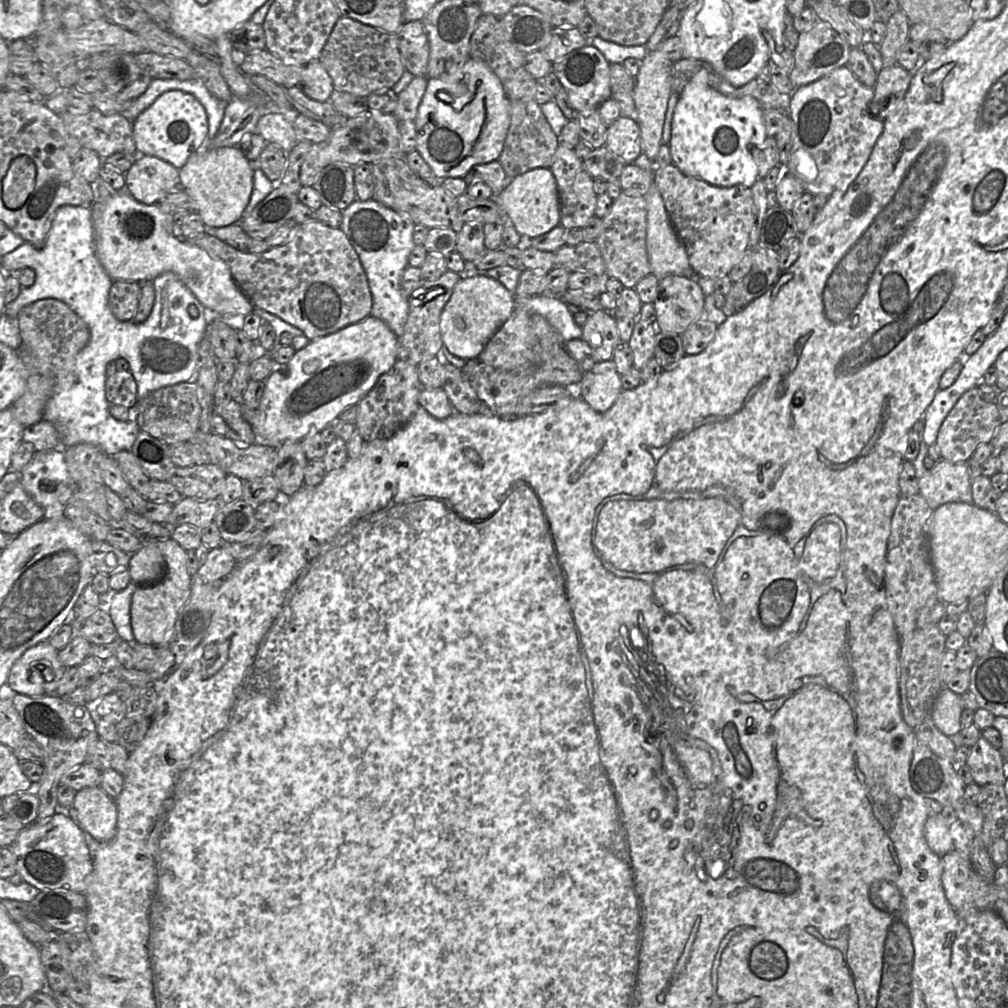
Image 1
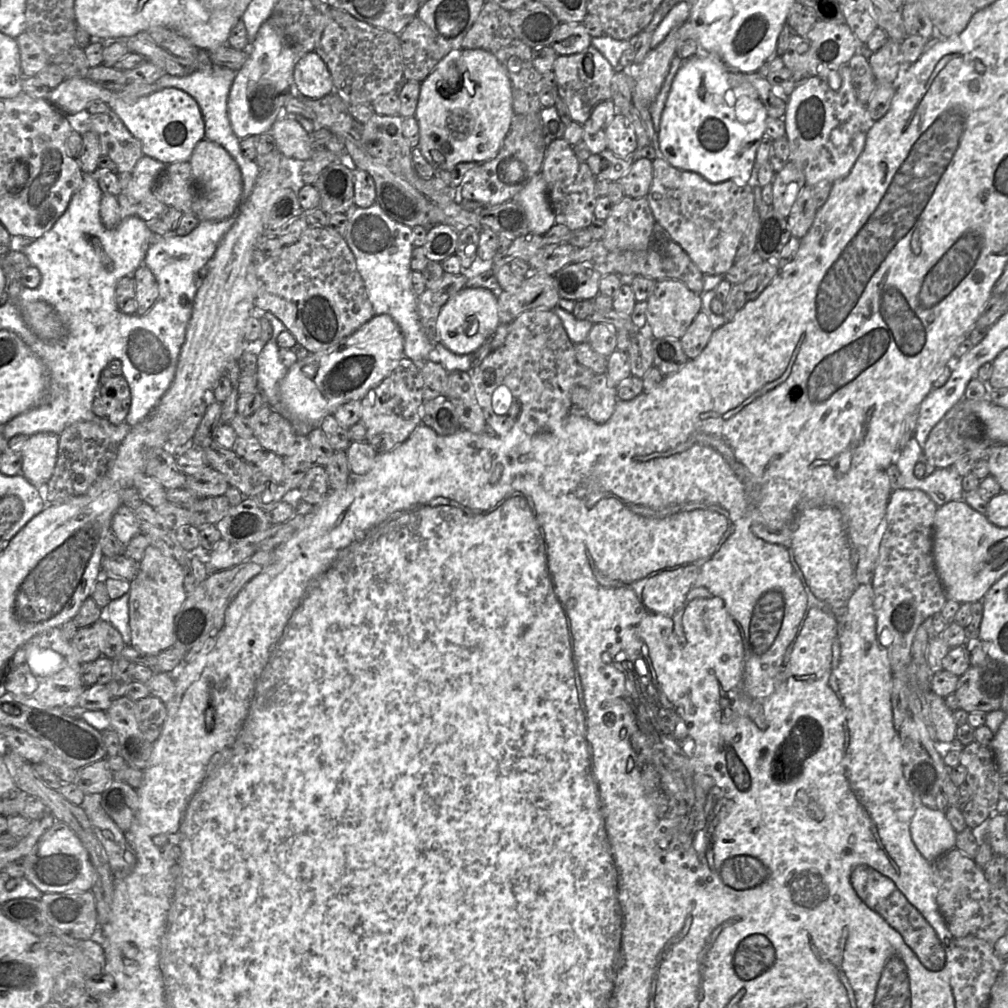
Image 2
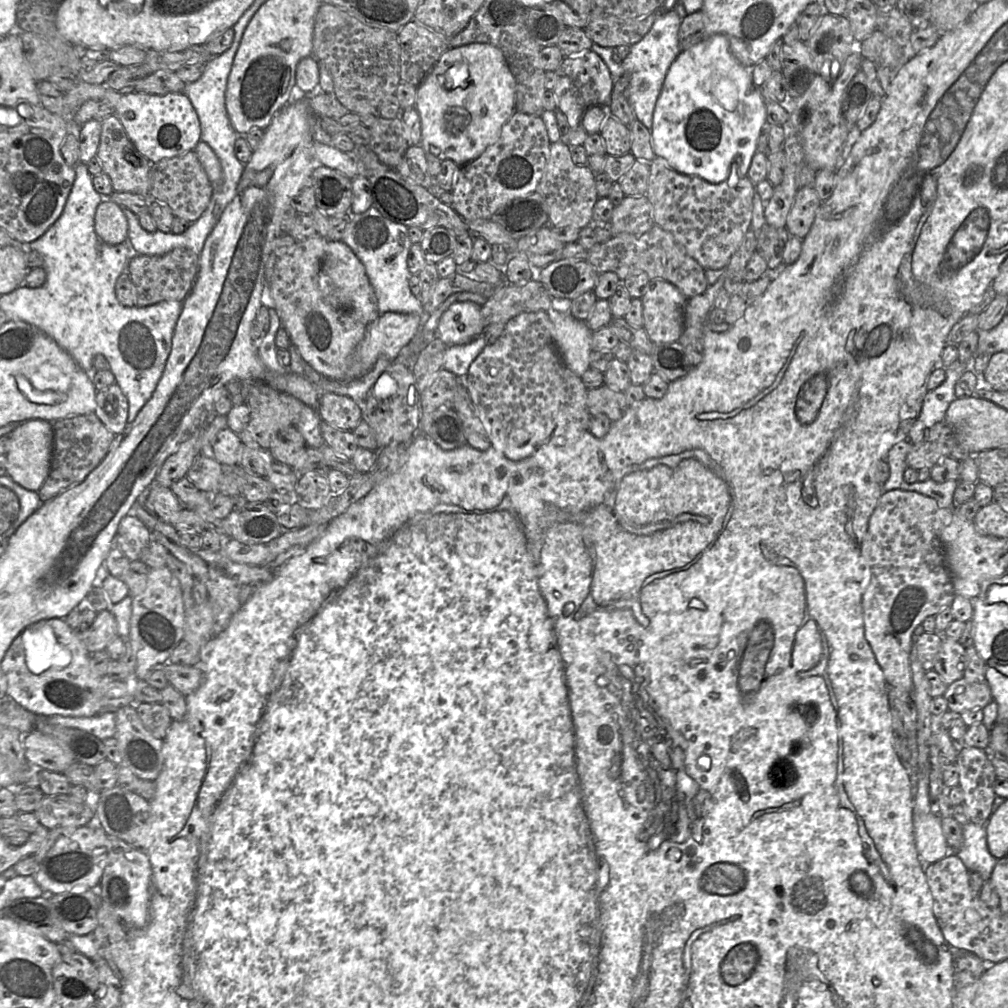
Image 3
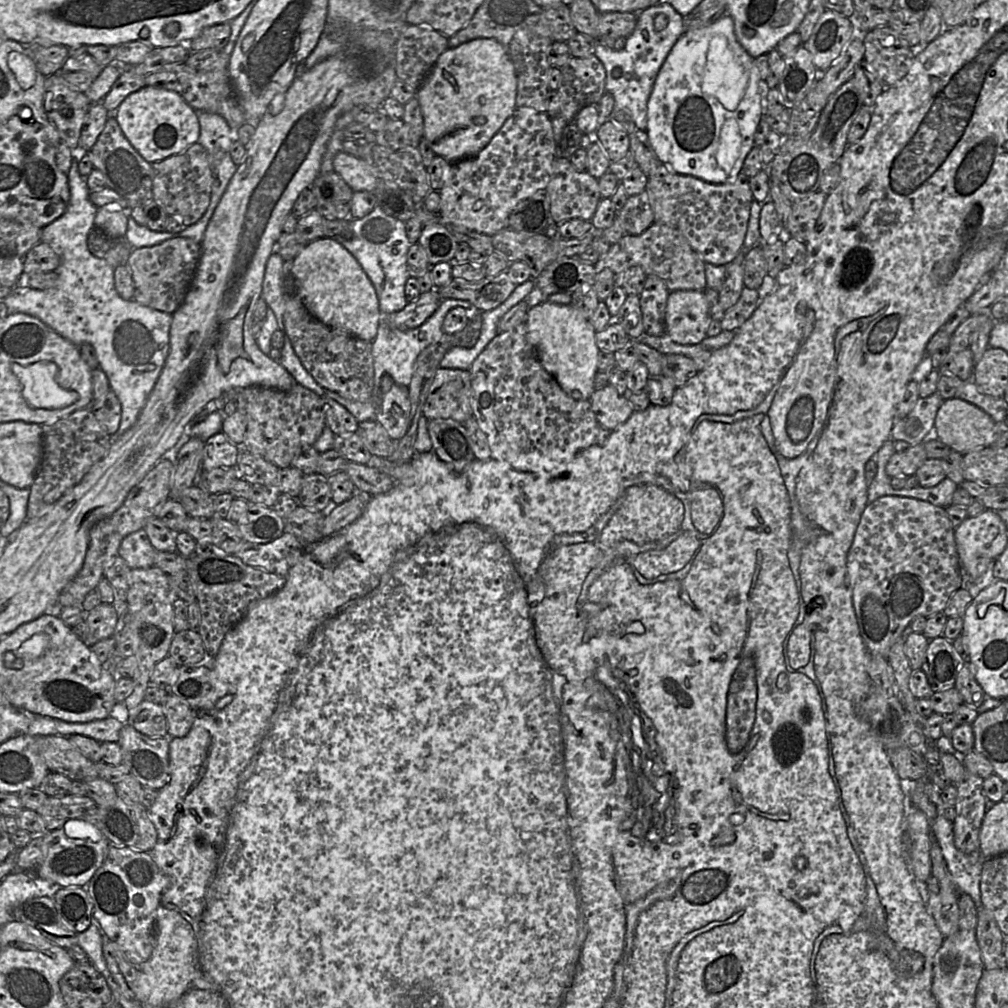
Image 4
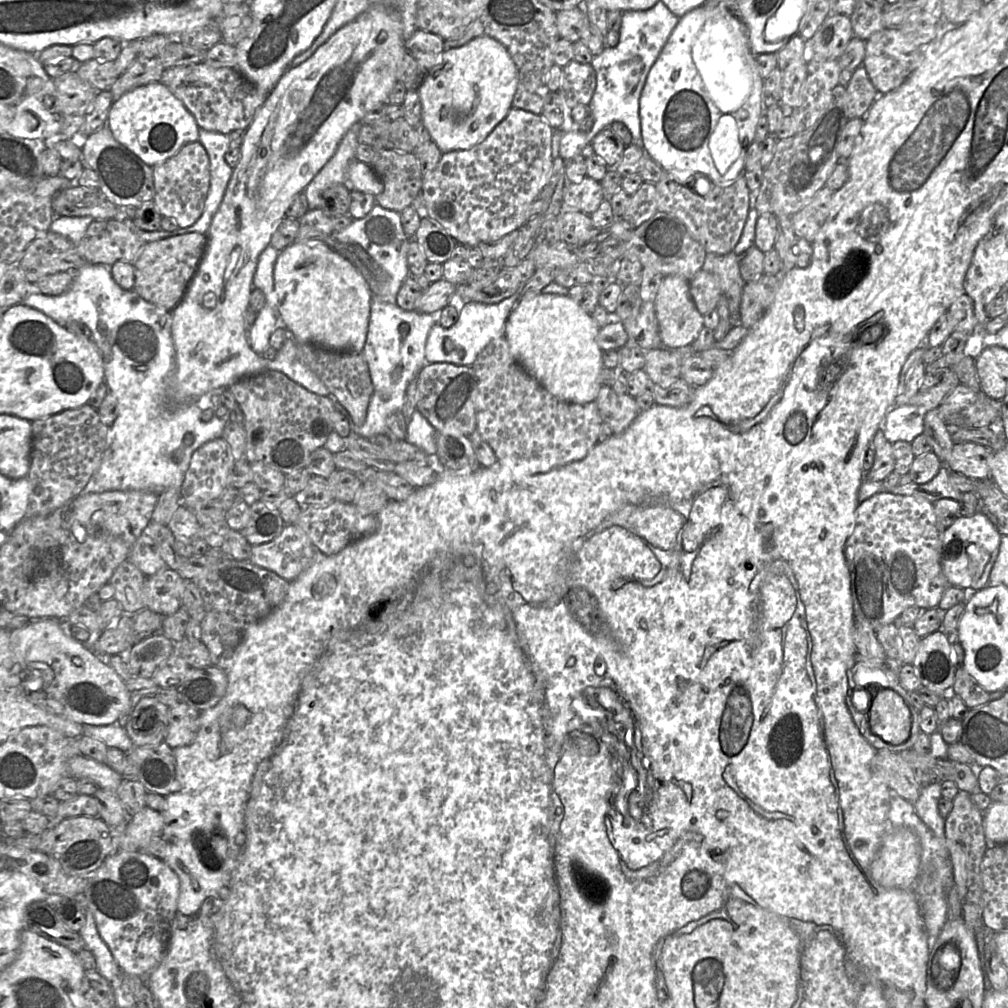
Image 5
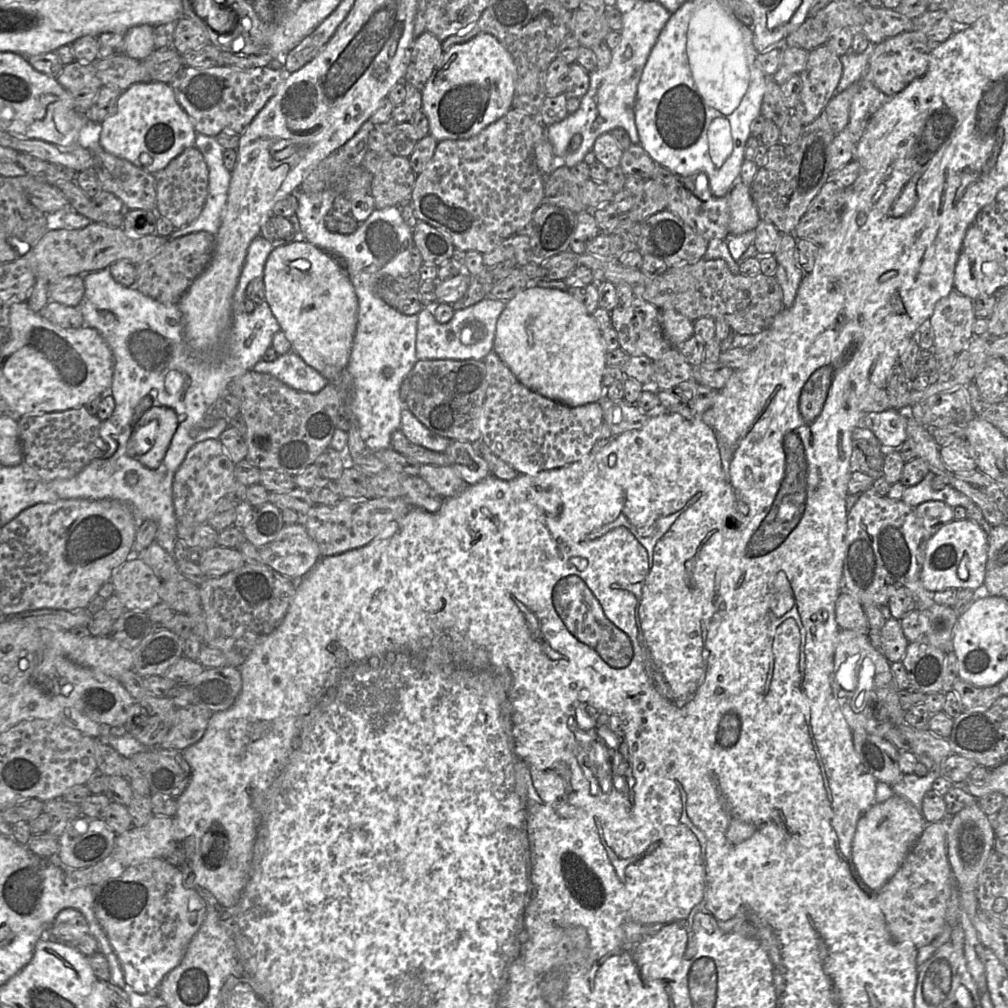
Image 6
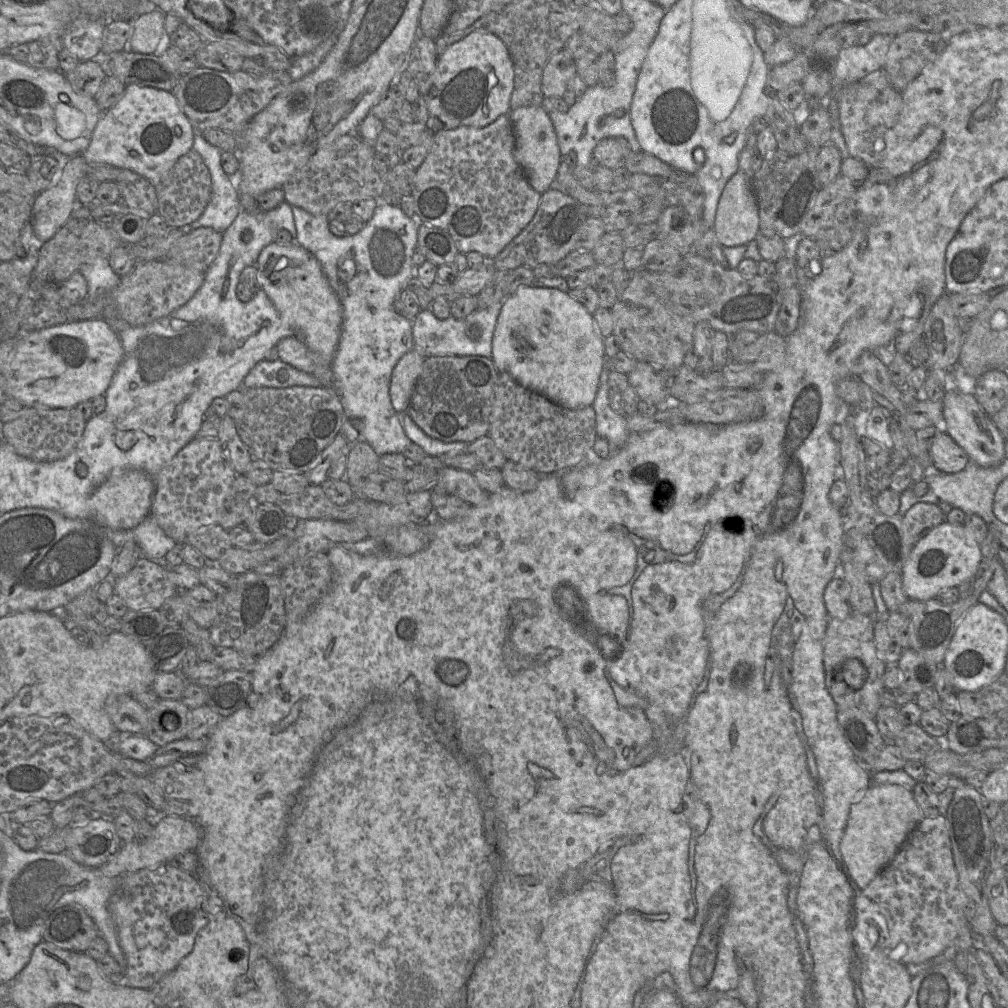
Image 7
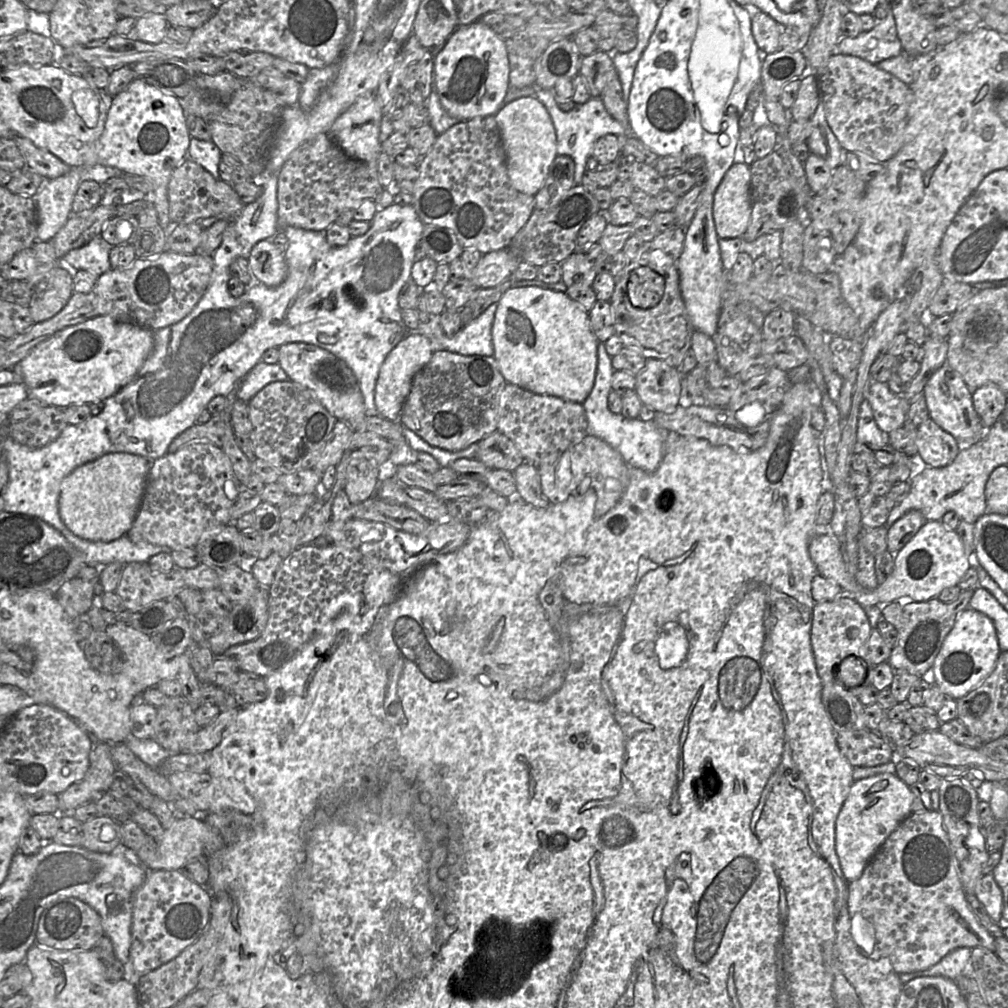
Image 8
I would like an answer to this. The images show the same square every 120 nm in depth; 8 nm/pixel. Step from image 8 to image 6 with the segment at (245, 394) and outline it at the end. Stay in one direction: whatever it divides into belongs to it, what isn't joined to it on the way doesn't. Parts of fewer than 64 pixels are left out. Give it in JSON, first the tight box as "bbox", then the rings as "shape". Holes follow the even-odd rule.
{"bbox":[253,350,330,394],"shape":[[[293,350],[278,356],[273,362],[260,360],[253,370],[272,375],[294,390],[311,394],[320,392],[330,383]]]}

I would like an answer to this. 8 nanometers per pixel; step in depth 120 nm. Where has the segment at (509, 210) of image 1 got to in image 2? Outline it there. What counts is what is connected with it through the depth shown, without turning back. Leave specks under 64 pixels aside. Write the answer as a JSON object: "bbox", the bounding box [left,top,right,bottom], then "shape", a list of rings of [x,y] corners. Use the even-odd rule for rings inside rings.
{"bbox":[511,174,556,236],"shape":[[[542,174],[536,175],[511,199],[520,204],[526,214],[528,230],[543,236],[556,223],[548,198],[548,189]]]}

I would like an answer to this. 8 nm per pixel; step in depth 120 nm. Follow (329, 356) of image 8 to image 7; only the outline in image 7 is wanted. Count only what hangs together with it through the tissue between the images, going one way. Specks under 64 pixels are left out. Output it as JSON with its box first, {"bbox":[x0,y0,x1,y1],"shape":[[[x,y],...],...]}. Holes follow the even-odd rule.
{"bbox":[276,336,334,387],"shape":[[[296,336],[281,339],[276,345],[279,359],[294,368],[313,375],[323,387],[332,387],[334,383],[331,364],[325,363],[312,353],[305,343]]]}

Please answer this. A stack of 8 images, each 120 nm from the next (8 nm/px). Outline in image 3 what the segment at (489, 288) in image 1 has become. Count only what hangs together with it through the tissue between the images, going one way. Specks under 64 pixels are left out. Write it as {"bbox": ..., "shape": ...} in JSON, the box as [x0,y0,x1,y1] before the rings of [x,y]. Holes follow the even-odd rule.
{"bbox":[436,301,484,346],"shape":[[[470,301],[452,304],[436,330],[436,337],[447,346],[468,344],[479,335],[484,335],[481,306]]]}

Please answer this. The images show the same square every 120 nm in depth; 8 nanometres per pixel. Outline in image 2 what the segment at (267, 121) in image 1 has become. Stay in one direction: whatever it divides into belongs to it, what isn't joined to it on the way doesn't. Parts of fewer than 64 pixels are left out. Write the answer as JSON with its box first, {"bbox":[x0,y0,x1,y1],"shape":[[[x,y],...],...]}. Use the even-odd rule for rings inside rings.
{"bbox":[270,117,314,161],"shape":[[[280,117],[273,123],[270,133],[278,150],[286,157],[306,161],[314,151],[309,133],[294,117]]]}

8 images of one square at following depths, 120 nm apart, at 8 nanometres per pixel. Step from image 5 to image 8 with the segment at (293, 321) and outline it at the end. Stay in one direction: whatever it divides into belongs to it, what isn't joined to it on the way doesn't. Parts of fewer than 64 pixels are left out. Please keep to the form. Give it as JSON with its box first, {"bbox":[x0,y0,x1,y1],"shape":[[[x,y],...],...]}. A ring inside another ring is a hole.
{"bbox":[247,240,288,287],"shape":[[[271,240],[257,242],[247,259],[256,282],[268,287],[277,287],[287,276],[288,267],[285,255]]]}

